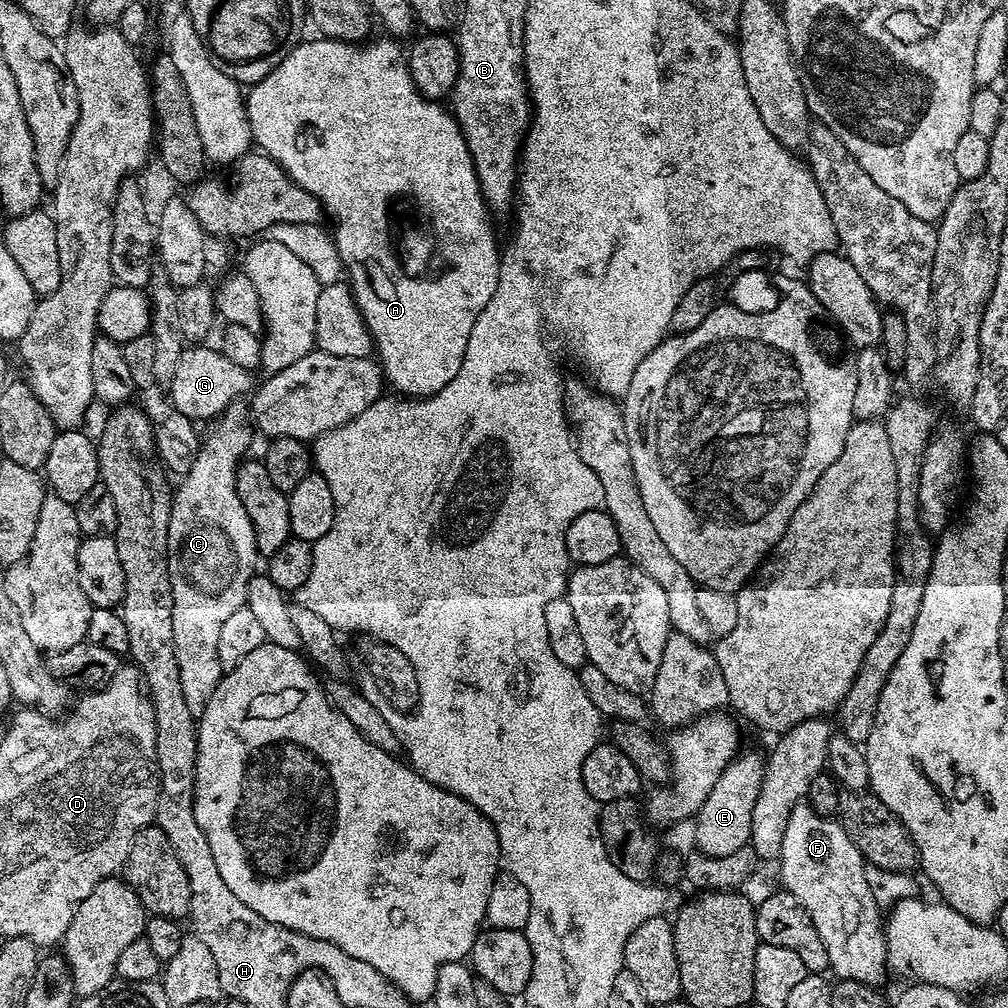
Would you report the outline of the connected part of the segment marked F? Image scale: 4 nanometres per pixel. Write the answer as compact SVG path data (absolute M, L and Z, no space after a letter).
M807 802L797 804L786 822L786 834L782 834L779 864L783 887L802 902L822 937L831 975L836 980L883 985L884 975L890 972L886 924L866 882L864 855L850 842L839 819L818 815Z

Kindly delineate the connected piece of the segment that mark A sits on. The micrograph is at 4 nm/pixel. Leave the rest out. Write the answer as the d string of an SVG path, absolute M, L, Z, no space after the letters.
M315 38L316 40L301 39L296 47L290 49L286 54L286 58L282 58L282 62L278 62L278 66L274 66L274 70L270 70L270 74L266 74L266 78L257 80L251 85L246 92L246 107L248 109L248 121L250 122L250 130L252 131L252 139L255 147L264 155L269 156L272 161L298 186L302 186L302 190L306 190L310 194L314 194L314 198L321 206L323 215L332 219L332 228L330 227L330 235L332 241L336 243L336 249L340 255L341 265L346 269L346 283L352 289L352 296L356 300L357 309L361 312L365 326L368 328L369 334L372 336L375 355L378 357L378 363L384 373L384 379L389 389L393 388L393 393L399 394L404 398L423 398L434 395L438 390L442 390L454 378L454 374L458 374L458 370L462 370L462 362L466 354L466 342L470 342L470 330L474 330L474 322L478 318L478 314L482 314L482 310L486 306L486 302L490 302L490 298L494 294L494 290L498 290L498 282L500 281L500 261L502 259L501 245L496 245L496 236L492 233L492 220L488 203L484 201L484 195L480 189L478 182L478 174L474 170L474 162L470 150L466 146L466 138L462 134L460 124L456 121L455 116L443 103L435 100L428 100L417 90L408 69L406 52L399 48L397 41L392 38L383 38L384 40L369 39L367 42L349 42L347 40L325 40L323 38Z

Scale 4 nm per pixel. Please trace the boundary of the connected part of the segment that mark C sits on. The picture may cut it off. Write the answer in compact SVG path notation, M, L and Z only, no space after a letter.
M233 402L228 405L218 416L215 417L214 425L207 433L203 433L200 441L200 449L196 451L194 462L190 466L188 473L179 481L180 484L170 496L170 522L168 523L168 573L170 574L170 590L172 591L172 621L174 622L174 654L178 664L178 678L182 684L182 695L186 698L186 706L190 706L190 710L194 714L200 713L206 706L206 702L210 698L210 694L214 694L214 690L218 686L222 675L222 669L218 662L218 633L222 630L222 622L226 622L226 618L230 618L230 614L234 614L234 610L245 607L247 598L247 584L257 571L256 560L258 561L258 553L256 551L256 543L254 542L254 528L250 526L250 518L246 518L246 508L242 506L242 498L238 498L236 493L236 470L240 467L245 459L248 447L252 444L252 436L254 437L254 428L250 423L250 412L247 407L243 408L243 403Z

